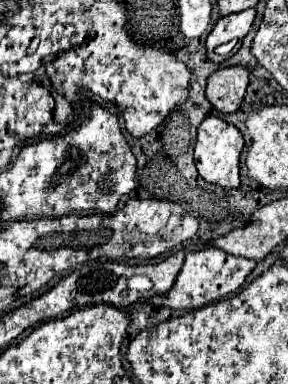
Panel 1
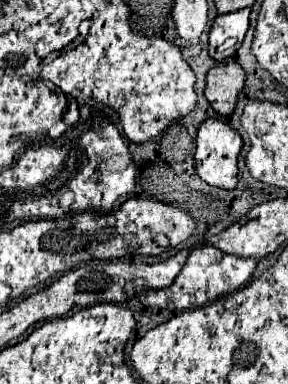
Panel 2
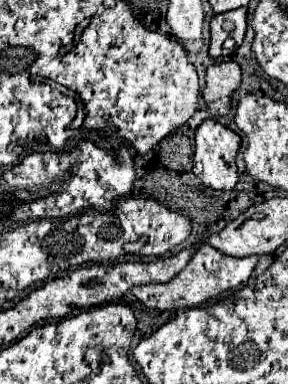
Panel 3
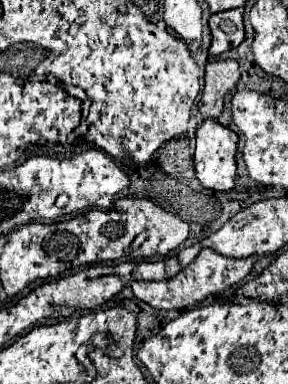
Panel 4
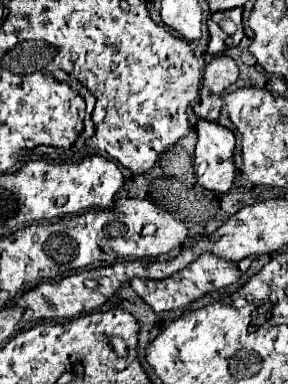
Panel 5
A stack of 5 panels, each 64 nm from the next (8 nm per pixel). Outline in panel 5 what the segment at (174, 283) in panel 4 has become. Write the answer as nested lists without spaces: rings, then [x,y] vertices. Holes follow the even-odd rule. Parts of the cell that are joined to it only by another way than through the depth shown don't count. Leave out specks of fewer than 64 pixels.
[[[204,252],[198,260],[194,260],[192,264],[188,264],[182,272],[170,276],[170,278],[164,278],[164,280],[142,280],[142,278],[134,278],[130,284],[134,288],[134,292],[148,304],[152,306],[154,312],[162,312],[162,310],[176,310],[176,308],[182,308],[182,306],[188,306],[190,302],[202,298],[204,294],[211,293],[220,288],[226,288],[234,282],[238,282],[248,268],[252,264],[254,257],[247,257],[238,262],[232,262],[224,260],[224,258],[218,258],[210,252]]]

